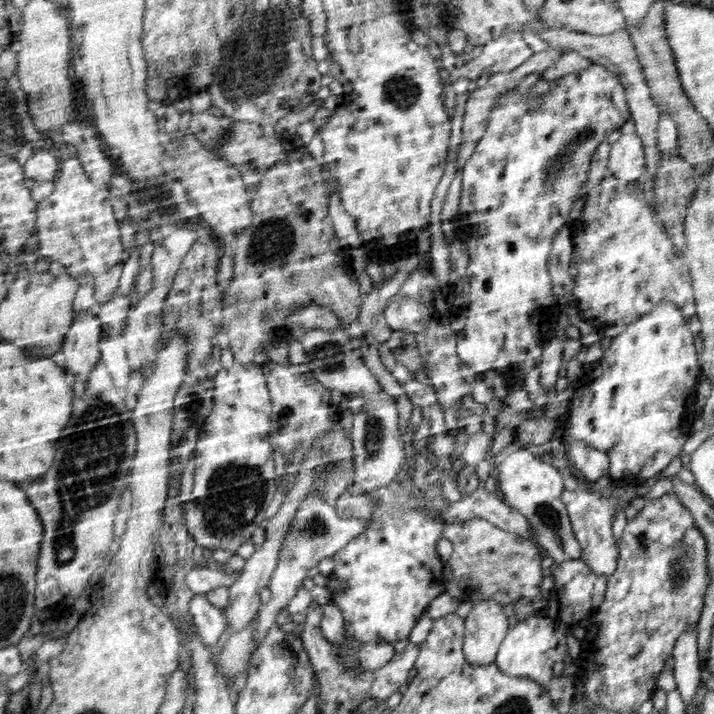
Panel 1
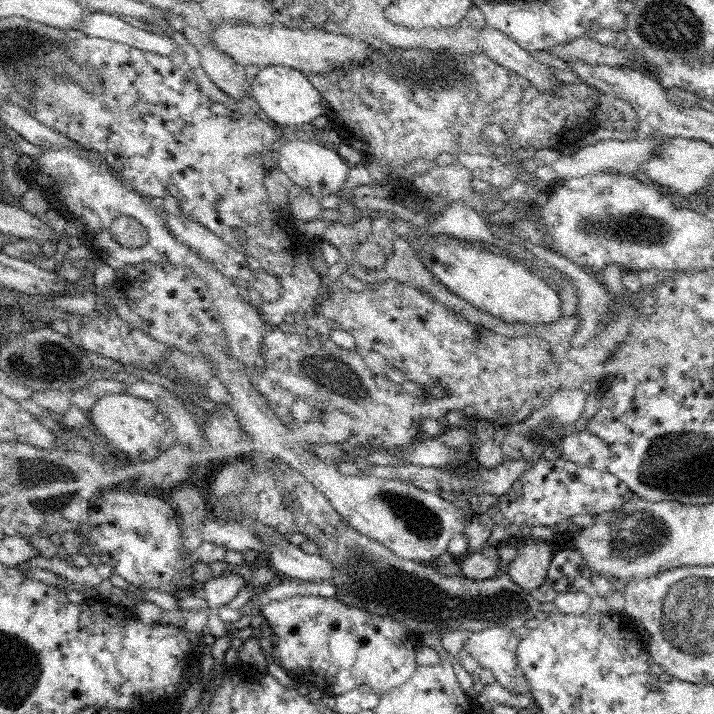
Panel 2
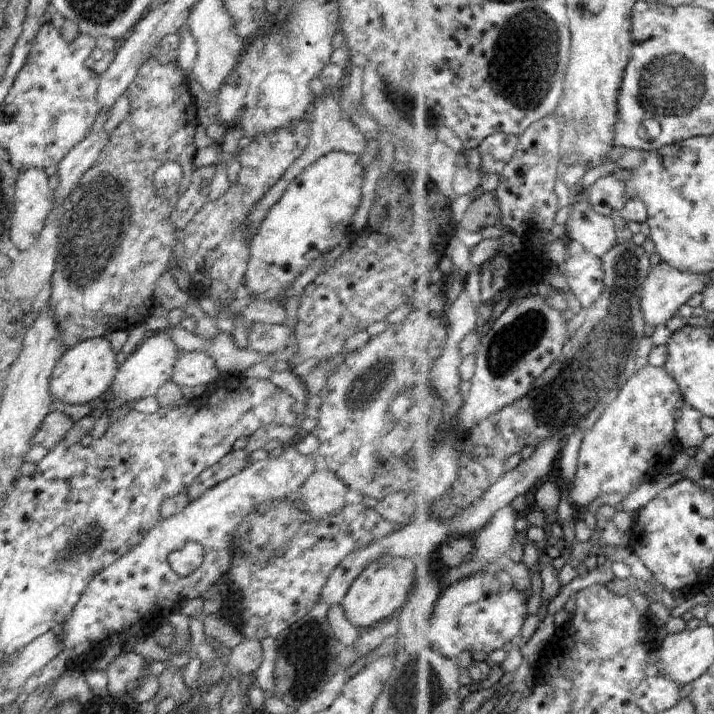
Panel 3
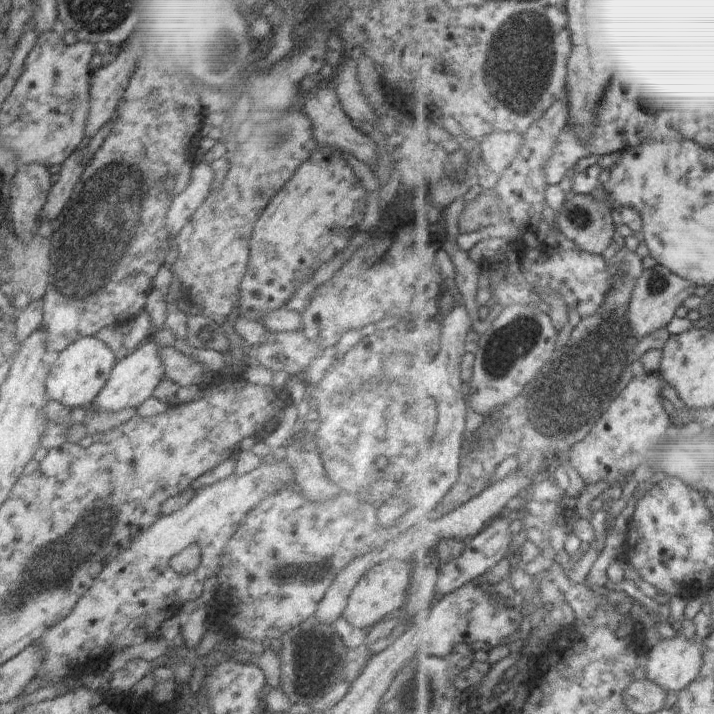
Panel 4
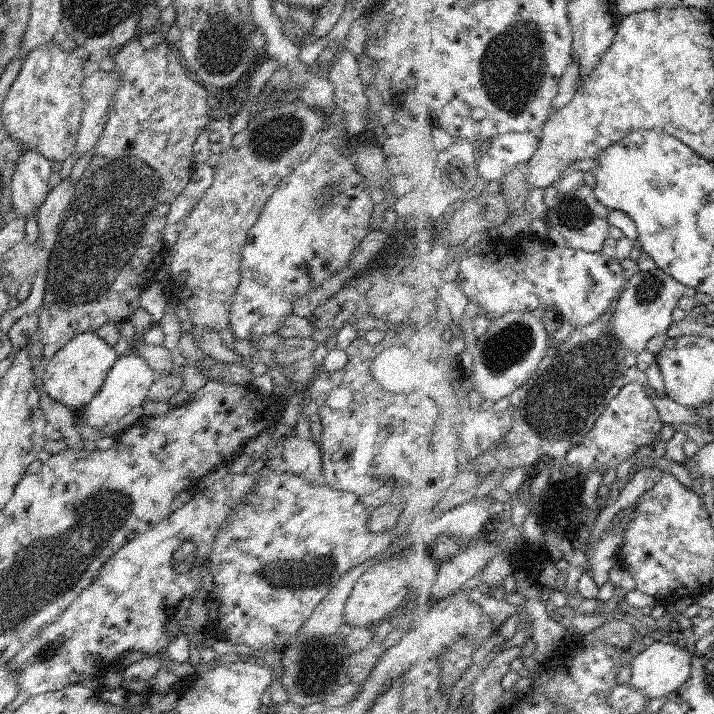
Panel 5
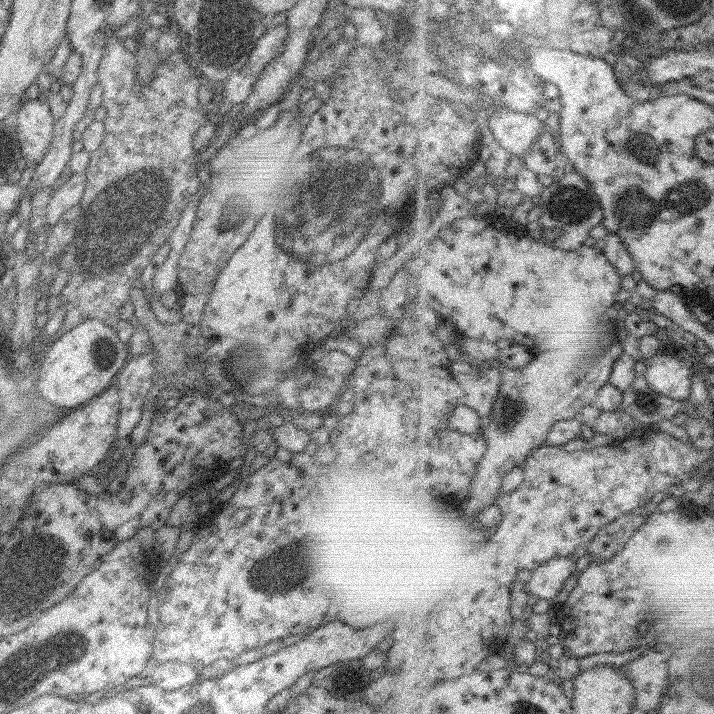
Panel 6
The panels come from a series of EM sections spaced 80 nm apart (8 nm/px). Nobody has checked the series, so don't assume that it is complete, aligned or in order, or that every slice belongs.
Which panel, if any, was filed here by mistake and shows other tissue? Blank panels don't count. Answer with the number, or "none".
1

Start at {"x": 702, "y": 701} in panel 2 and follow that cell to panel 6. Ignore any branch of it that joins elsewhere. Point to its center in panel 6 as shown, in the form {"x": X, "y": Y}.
{"x": 694, "y": 227}

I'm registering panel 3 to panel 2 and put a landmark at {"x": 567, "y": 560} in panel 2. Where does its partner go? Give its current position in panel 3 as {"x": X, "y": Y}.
{"x": 600, "y": 195}

